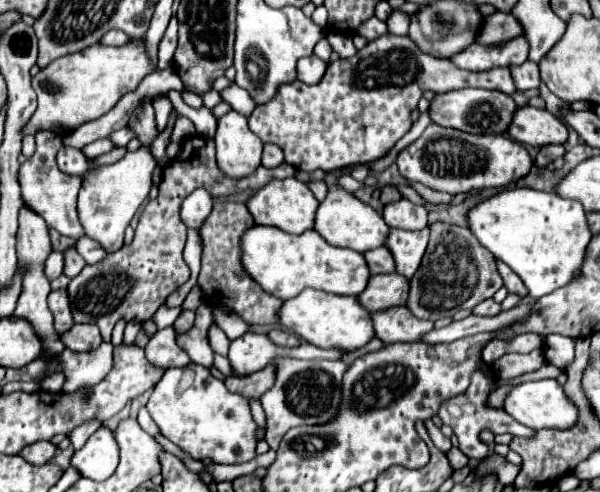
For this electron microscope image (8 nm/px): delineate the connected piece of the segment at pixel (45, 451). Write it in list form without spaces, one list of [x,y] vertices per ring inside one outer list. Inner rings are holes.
[[[39,441],[37,445],[29,445],[27,449],[21,449],[19,455],[21,455],[25,461],[33,463],[33,465],[43,465],[43,463],[47,463],[47,461],[53,457],[55,451],[57,451],[57,447],[51,445],[49,441]]]

